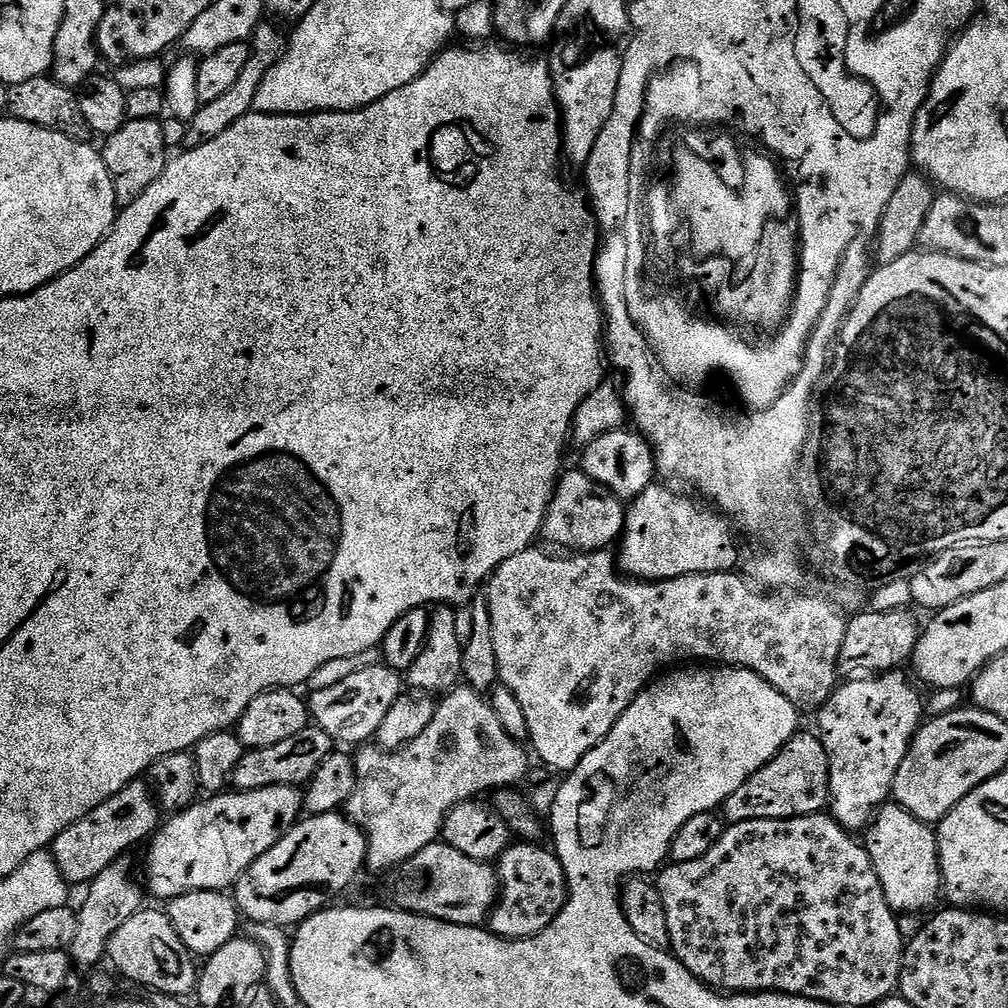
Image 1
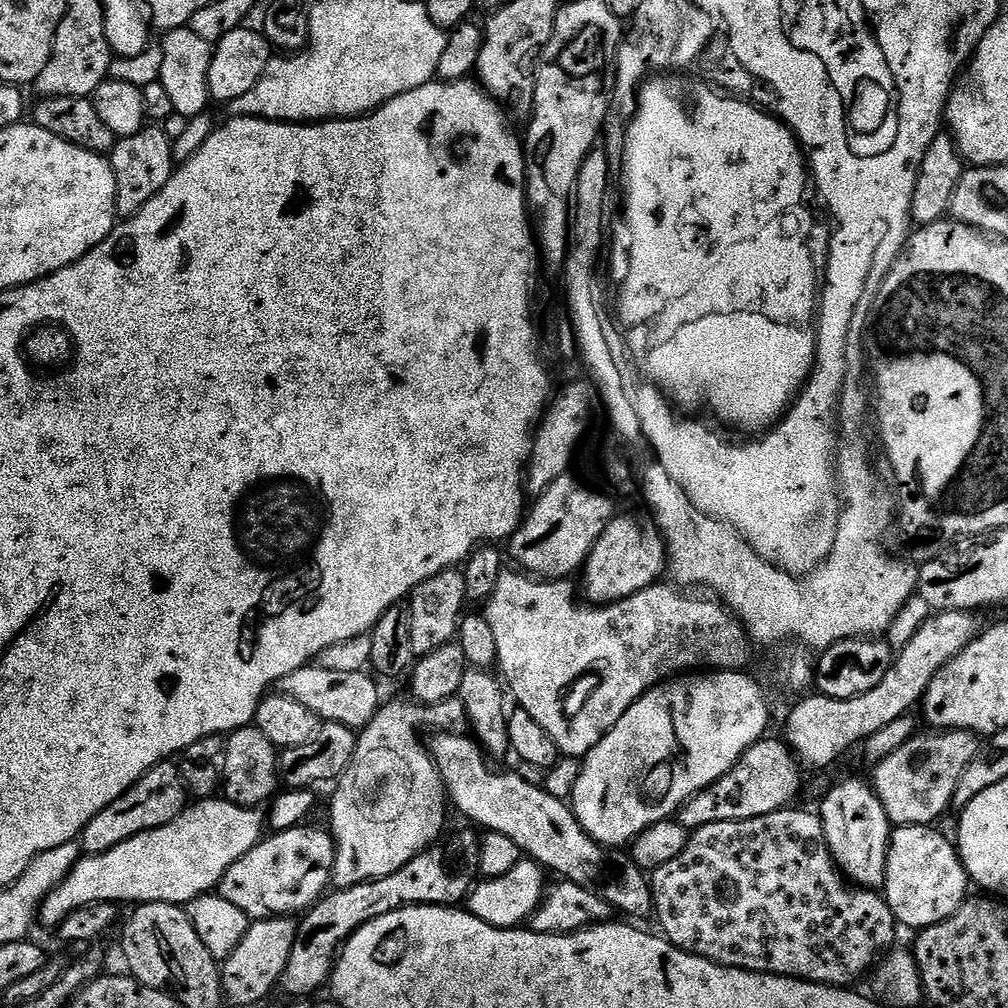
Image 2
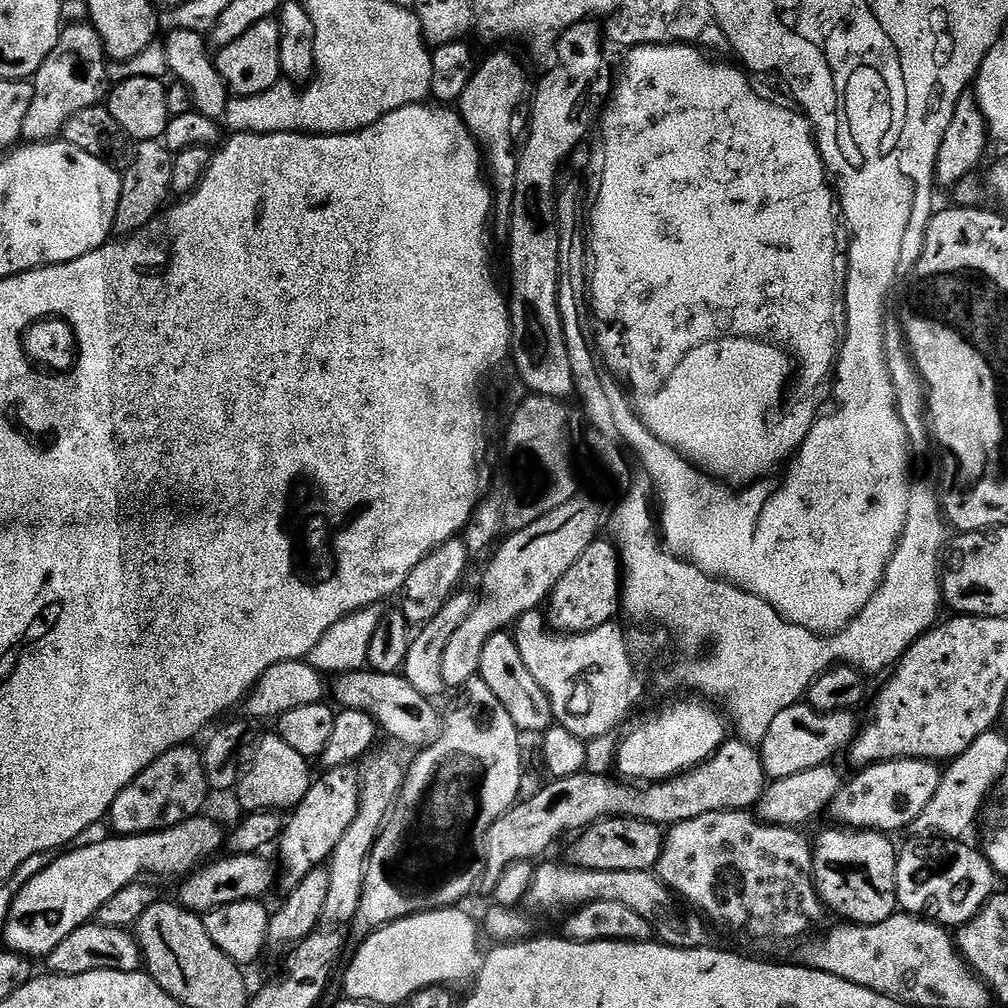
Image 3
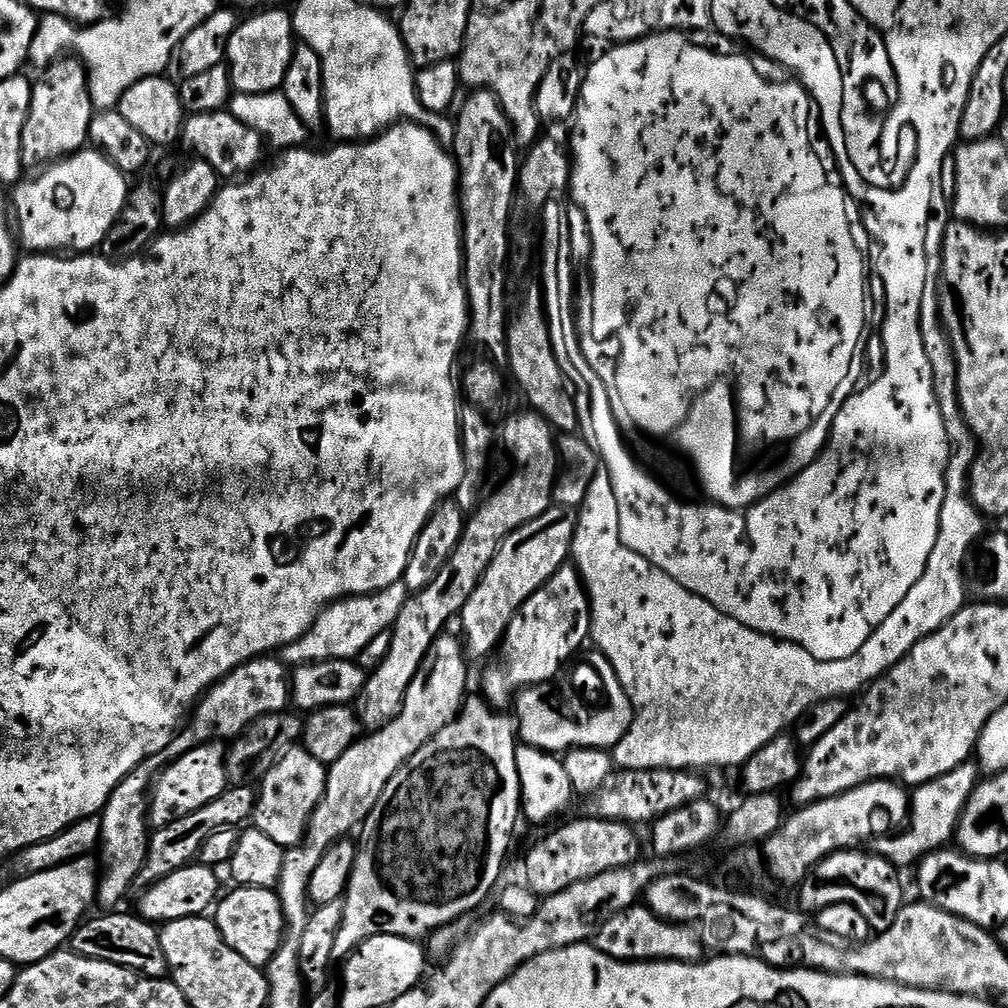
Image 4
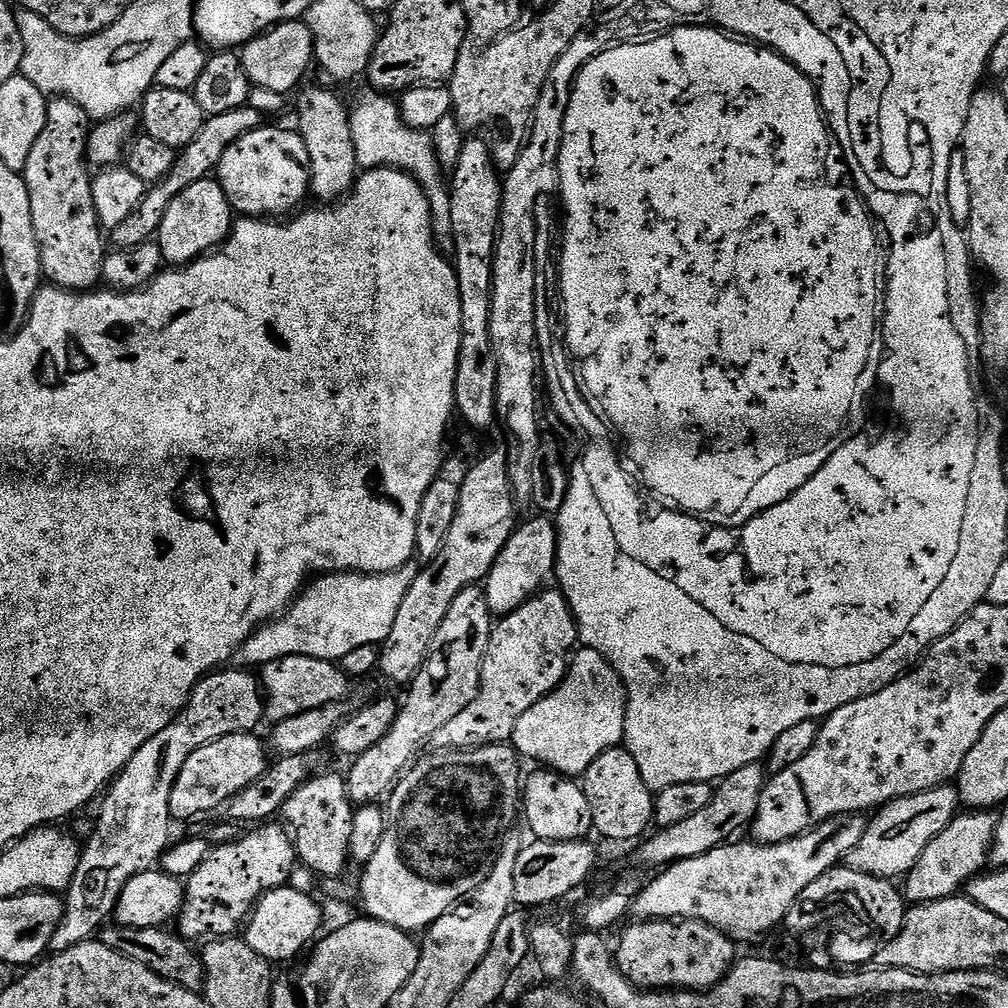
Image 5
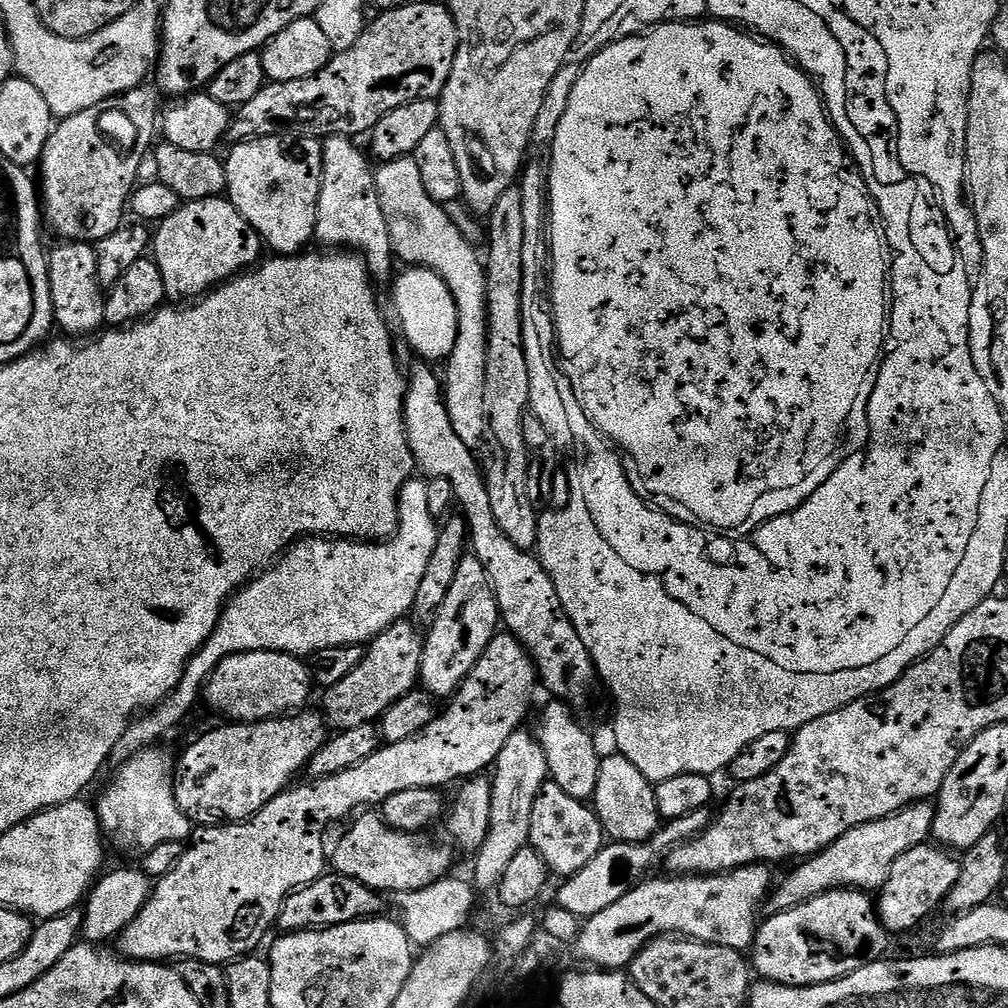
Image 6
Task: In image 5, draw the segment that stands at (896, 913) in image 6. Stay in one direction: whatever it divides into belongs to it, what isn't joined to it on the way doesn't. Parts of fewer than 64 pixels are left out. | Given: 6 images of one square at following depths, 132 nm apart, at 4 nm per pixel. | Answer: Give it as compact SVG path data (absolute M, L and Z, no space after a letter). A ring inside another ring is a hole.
M992 810L961 811L922 850L922 858L907 874L902 884L902 891L913 905L929 904L935 900L944 900L948 896L957 895L967 885L968 881L985 871L988 861L988 851L994 842L997 813ZM905 883L905 884L904 884Z

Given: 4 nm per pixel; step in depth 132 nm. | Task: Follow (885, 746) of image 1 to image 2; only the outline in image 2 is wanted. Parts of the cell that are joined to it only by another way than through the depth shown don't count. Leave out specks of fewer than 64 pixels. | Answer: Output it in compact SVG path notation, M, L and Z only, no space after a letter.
M867 779L864 780L844 780L841 784L836 784L832 789L829 790L828 793L824 796L824 801L821 802L820 808L818 807L818 815L820 821L822 822L822 830L826 834L826 842L828 843L828 849L830 850L830 854L832 855L832 859L835 860L837 868L840 869L841 873L853 885L867 888L869 890L876 890L881 887L884 883L884 871L886 870L886 866L888 865L888 842L892 839L892 833L894 831L894 825L888 821L888 815L884 810L882 810L882 804L880 799L876 797L876 791L872 789L871 783Z

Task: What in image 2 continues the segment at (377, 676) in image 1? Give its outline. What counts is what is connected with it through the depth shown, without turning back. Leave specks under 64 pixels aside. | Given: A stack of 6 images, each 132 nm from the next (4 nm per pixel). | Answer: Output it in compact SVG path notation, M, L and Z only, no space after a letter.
M309 666L294 670L294 674L286 674L286 678L279 682L278 692L279 695L298 702L298 706L306 706L306 710L320 717L321 721L361 730L367 727L382 705L382 697L380 698L375 682L377 683L367 671L342 674L339 670Z

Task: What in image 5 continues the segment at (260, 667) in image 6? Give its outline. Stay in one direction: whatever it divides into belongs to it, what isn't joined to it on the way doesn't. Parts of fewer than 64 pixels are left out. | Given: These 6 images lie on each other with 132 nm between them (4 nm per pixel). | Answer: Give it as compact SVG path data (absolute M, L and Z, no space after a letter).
M309 656L278 658L263 665L258 679L264 693L264 711L267 719L272 719L272 722L294 718L306 710L318 710L327 704L343 701L350 683L350 677L339 663Z

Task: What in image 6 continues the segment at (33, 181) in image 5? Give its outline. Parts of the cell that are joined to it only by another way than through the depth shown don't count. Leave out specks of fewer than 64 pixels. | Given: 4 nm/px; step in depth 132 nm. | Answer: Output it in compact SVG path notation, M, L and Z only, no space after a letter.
M60 242L57 245L56 249L48 252L50 298L55 327L61 328L65 332L61 333L68 338L88 335L91 337L105 327L106 292L100 287L98 278L98 254L95 247L88 242Z

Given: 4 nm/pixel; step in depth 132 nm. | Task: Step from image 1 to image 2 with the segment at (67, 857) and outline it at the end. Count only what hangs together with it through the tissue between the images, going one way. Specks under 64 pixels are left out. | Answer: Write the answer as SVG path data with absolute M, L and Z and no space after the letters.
M175 763L155 764L122 798L110 802L102 814L98 814L84 828L82 848L87 855L100 856L106 850L142 834L146 830L154 830L158 826L166 826L174 822L184 813L190 803L190 793L180 777L179 767Z

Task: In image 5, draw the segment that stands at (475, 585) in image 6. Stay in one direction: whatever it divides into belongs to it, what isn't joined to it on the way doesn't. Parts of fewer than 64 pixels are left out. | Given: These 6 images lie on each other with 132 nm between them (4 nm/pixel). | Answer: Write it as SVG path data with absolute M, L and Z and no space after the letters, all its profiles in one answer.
M469 586L467 588L463 588L461 592L458 594L458 598L454 598L454 602L450 602L450 610L446 610L446 618L442 618L442 626L438 626L438 634L434 634L434 642L430 646L430 650L428 651L428 656L424 660L424 664L420 669L416 672L415 678L407 685L406 691L408 691L408 697L405 698L404 704L402 700L402 707L397 711L396 721L394 722L394 726L388 733L386 734L386 738L382 738L378 742L378 746L370 746L370 750L366 750L362 753L361 756L355 757L351 761L352 769L349 772L346 772L346 783L348 785L348 799L352 801L353 805L359 806L362 804L371 804L373 802L379 801L381 798L395 785L398 777L417 759L418 753L416 751L419 750L420 744L424 744L433 739L435 737L436 732L438 730L442 730L442 726L446 726L446 722L450 722L450 718L458 718L458 714L462 714L462 710L466 710L466 706L470 701L475 698L476 691L480 688L480 667L482 666L482 662L484 661L484 655L486 654L486 650L488 649L488 640L492 636L492 629L494 627L494 613L490 610L490 606L488 605L488 597L484 595L483 587L480 586Z

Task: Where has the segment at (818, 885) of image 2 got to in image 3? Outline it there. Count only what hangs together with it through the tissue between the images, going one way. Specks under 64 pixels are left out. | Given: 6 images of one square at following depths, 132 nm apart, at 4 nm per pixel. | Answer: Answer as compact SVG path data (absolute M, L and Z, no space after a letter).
M748 810L702 814L702 818L690 818L667 829L662 858L656 863L654 872L685 905L697 908L722 927L784 948L791 940L814 931L826 917L826 909L816 892L816 880L812 877L814 844L804 834L795 828L763 824Z

